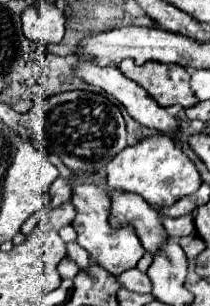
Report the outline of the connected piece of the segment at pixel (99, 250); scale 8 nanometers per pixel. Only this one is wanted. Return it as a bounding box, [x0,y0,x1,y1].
[71,186,145,276]

